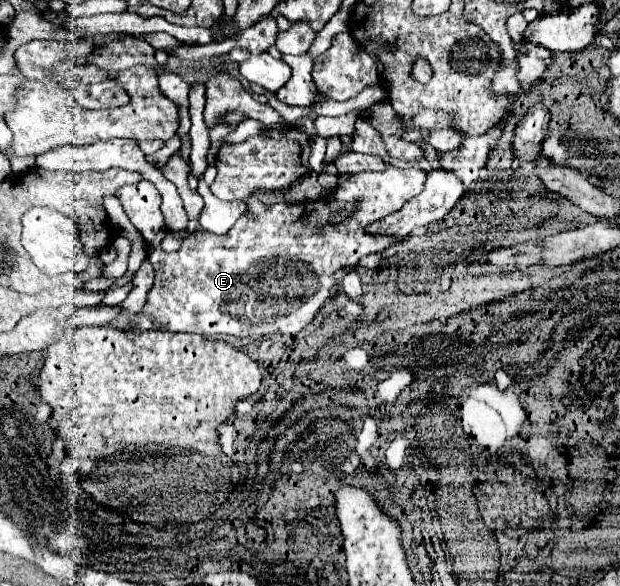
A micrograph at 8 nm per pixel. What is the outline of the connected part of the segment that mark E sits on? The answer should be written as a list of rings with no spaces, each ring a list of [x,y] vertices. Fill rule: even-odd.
[[[386,161],[384,165],[386,165],[384,171],[364,171],[364,173],[346,173],[346,175],[340,175],[342,181],[338,183],[338,187],[336,187],[334,191],[328,193],[328,197],[324,199],[324,205],[318,205],[318,201],[316,201],[316,203],[308,203],[308,205],[302,205],[302,203],[298,203],[298,205],[290,205],[290,203],[270,205],[270,203],[258,203],[258,199],[248,197],[248,199],[246,199],[246,213],[236,221],[236,225],[234,225],[226,235],[218,237],[218,235],[212,235],[212,233],[204,231],[202,237],[190,237],[190,239],[186,239],[186,241],[182,243],[182,247],[180,247],[176,253],[166,253],[166,251],[160,249],[160,241],[162,241],[162,237],[166,235],[166,225],[162,223],[162,211],[160,211],[162,197],[160,197],[158,189],[154,187],[154,183],[142,179],[138,185],[122,187],[122,189],[118,191],[118,199],[120,199],[122,207],[124,207],[124,211],[126,211],[128,219],[130,219],[130,223],[142,233],[142,237],[144,237],[144,241],[146,241],[146,245],[148,245],[148,251],[150,251],[148,259],[150,259],[150,263],[152,263],[152,267],[154,267],[154,273],[156,273],[154,287],[152,287],[152,291],[148,293],[148,303],[146,303],[144,311],[138,313],[138,319],[136,319],[138,325],[132,327],[132,329],[134,329],[134,331],[160,329],[160,331],[184,331],[184,333],[198,333],[198,335],[234,335],[234,337],[262,337],[262,335],[270,335],[270,333],[298,333],[300,329],[304,329],[304,327],[314,319],[314,315],[318,313],[318,309],[328,301],[330,289],[334,287],[334,281],[330,279],[330,275],[334,275],[334,273],[340,271],[340,269],[354,267],[360,257],[364,257],[364,255],[368,255],[368,253],[380,253],[380,251],[384,251],[386,247],[390,247],[392,243],[396,243],[396,237],[394,237],[394,235],[370,235],[370,233],[366,231],[366,227],[368,227],[370,223],[374,223],[374,221],[380,221],[382,217],[386,217],[386,215],[390,215],[390,213],[402,209],[402,205],[404,205],[406,201],[410,201],[412,197],[416,197],[416,195],[422,191],[422,187],[424,187],[426,171],[424,171],[424,169],[418,169],[418,167],[412,167],[412,169],[398,169],[398,167],[394,167],[392,163],[388,163],[388,161]],[[348,205],[356,205],[356,211],[350,213],[350,217],[344,217],[340,223],[330,225],[330,217],[332,217],[336,211],[340,211],[340,209],[344,209],[344,207],[348,207]]]

